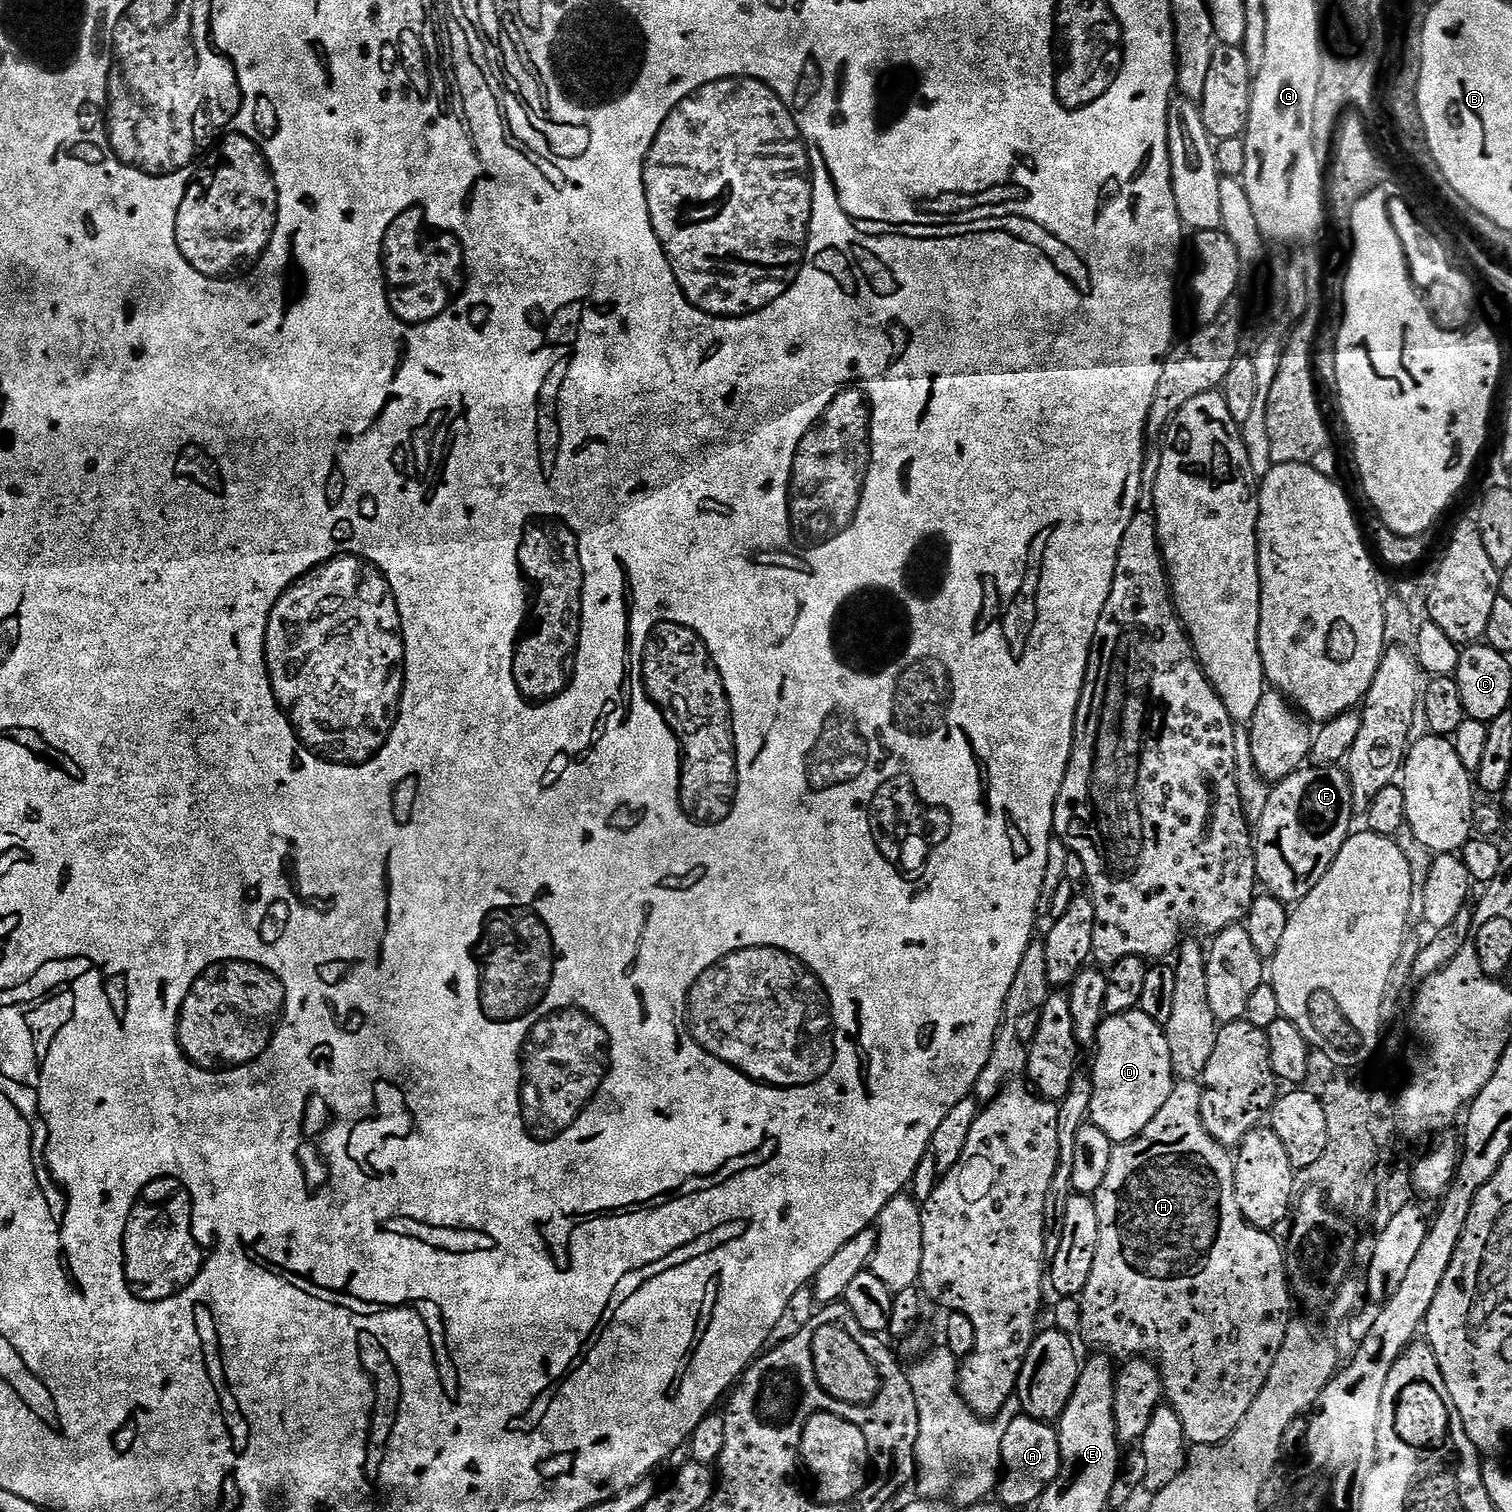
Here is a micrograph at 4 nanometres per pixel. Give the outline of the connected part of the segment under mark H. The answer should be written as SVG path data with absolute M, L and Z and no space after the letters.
M1181 1080L1173 1083L1170 1098L1166 1098L1162 1110L1158 1110L1158 1114L1150 1118L1150 1126L1146 1126L1142 1134L1138 1134L1127 1144L1118 1144L1113 1147L1106 1178L1102 1178L1102 1186L1098 1186L1094 1194L1098 1210L1098 1254L1094 1254L1094 1270L1090 1270L1090 1282L1086 1282L1086 1290L1078 1297L1082 1310L1079 1339L1084 1339L1092 1350L1099 1350L1120 1362L1133 1358L1151 1357L1158 1365L1160 1376L1164 1379L1164 1395L1167 1403L1182 1420L1185 1438L1192 1446L1222 1444L1232 1438L1242 1418L1246 1418L1250 1406L1254 1406L1254 1398L1258 1398L1278 1358L1278 1350L1282 1350L1286 1330L1294 1316L1292 1313L1294 1297L1288 1283L1288 1262L1285 1249L1281 1241L1279 1244L1272 1237L1275 1235L1271 1231L1252 1227L1247 1218L1238 1210L1238 1198L1234 1186L1236 1161L1233 1153L1216 1141L1206 1130L1200 1113L1201 1106L1202 1088L1197 1081Z

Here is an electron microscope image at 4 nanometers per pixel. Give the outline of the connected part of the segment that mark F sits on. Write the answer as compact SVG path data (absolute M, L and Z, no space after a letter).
M1343 712L1321 728L1324 729L1313 735L1310 753L1311 763L1321 766L1301 767L1279 781L1270 791L1266 809L1254 832L1257 881L1266 886L1265 891L1269 895L1289 906L1304 900L1306 894L1322 880L1353 827L1353 796L1349 778L1341 767L1338 769L1331 764L1343 765L1350 750L1354 750L1358 730L1362 730L1360 712Z

